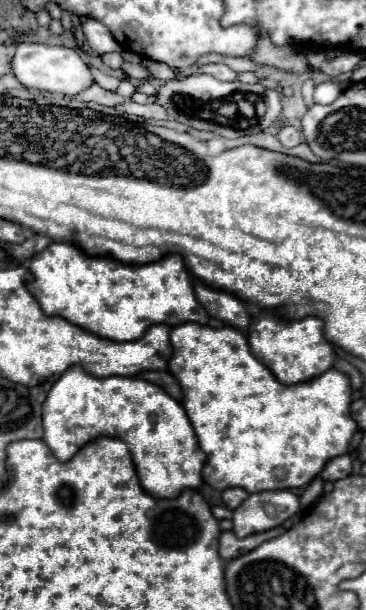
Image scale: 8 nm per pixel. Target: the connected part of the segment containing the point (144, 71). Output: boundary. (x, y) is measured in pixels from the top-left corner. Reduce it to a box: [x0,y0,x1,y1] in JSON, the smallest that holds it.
[122,63,150,81]

